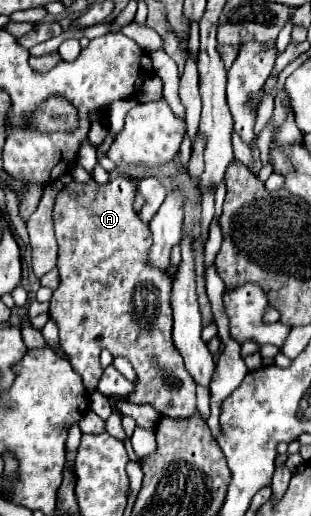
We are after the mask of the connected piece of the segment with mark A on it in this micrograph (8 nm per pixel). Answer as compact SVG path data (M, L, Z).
M116 175L104 185L94 179L86 183L72 181L56 195L52 217L58 239L60 285L52 295L50 315L58 323L60 345L70 355L72 369L82 377L88 393L94 393L100 381L100 351L106 347L114 357L128 357L138 373L136 391L128 395L128 401L150 403L160 415L170 415L174 419L190 417L196 411L196 383L188 377L184 361L172 343L172 277L162 269L148 265L152 233L148 223L144 223L132 207L136 193L136 181L126 175Z

